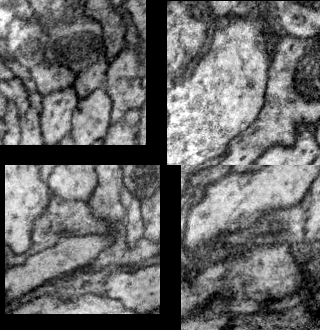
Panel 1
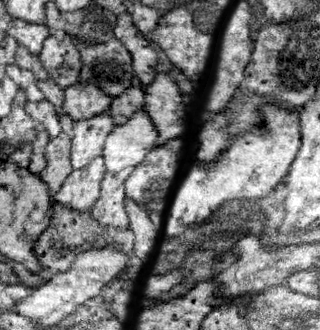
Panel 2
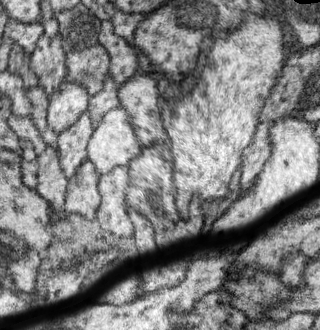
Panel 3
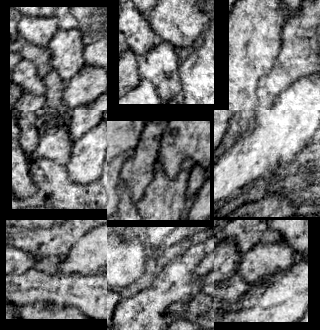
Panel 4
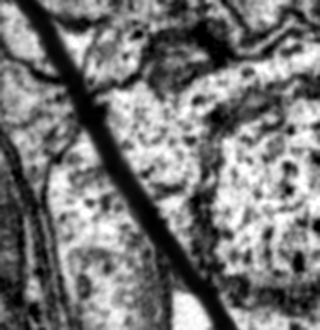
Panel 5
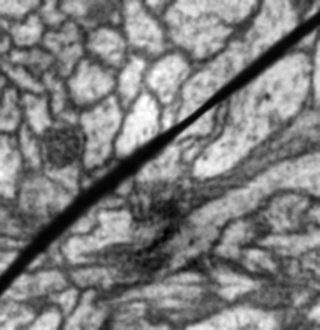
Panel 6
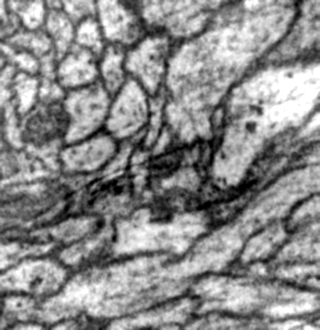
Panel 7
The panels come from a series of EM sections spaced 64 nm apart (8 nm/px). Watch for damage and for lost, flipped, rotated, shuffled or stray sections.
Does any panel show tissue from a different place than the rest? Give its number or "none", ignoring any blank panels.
5

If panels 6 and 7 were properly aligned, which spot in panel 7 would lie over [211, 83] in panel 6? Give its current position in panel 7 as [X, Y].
[191, 70]

